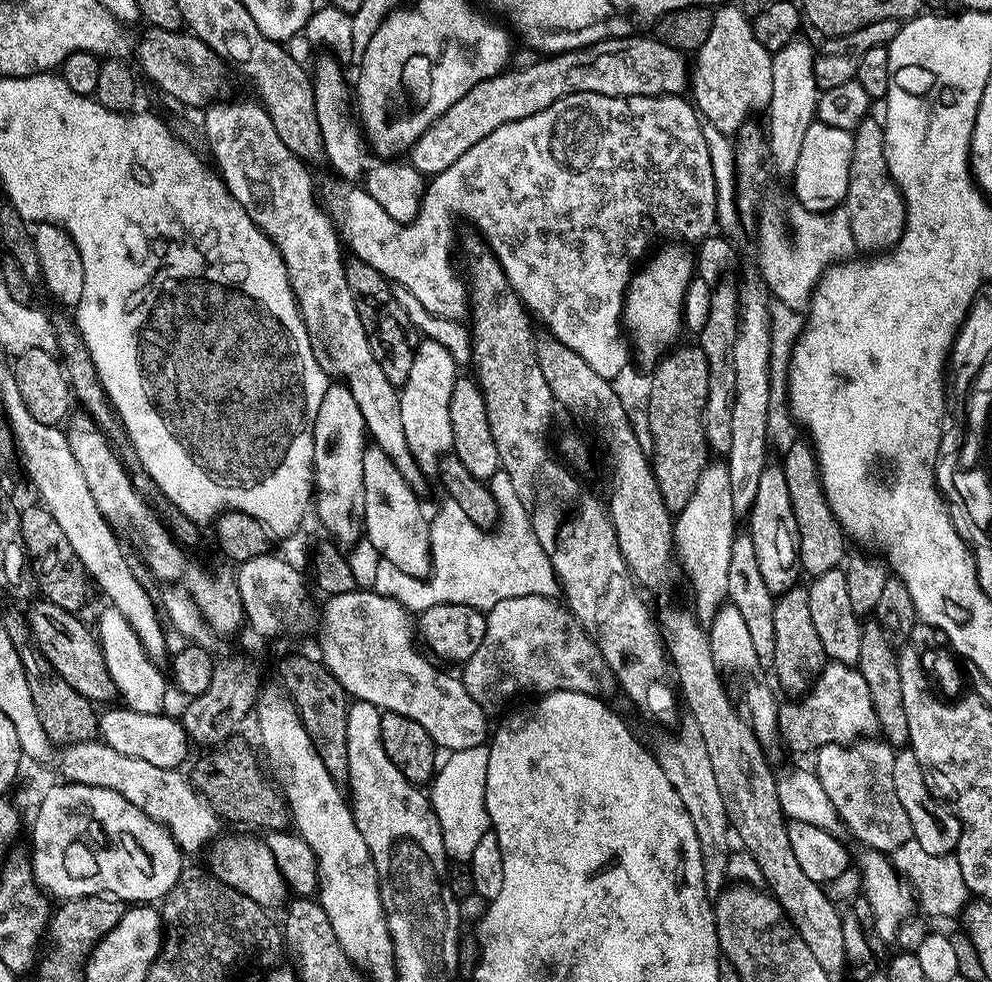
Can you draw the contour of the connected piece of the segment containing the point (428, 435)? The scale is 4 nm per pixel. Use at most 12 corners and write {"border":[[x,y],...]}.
{"border":[[423,339],[399,417],[421,472],[452,449],[450,350]]}

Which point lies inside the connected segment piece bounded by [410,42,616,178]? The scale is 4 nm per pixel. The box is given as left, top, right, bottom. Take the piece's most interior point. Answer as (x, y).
(510, 96)

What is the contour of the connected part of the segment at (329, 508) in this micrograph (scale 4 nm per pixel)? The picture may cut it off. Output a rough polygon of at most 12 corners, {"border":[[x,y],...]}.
{"border":[[329,383],[314,418],[314,505],[327,535],[364,530],[366,425]]}

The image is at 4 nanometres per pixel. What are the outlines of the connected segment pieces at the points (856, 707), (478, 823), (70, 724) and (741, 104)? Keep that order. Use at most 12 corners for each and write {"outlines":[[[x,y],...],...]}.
{"outlines":[[[825,663],[811,688],[778,708],[792,752],[877,735],[856,666]],[[488,748],[458,750],[430,781],[449,857],[490,830]],[[27,619],[2,622],[52,743],[97,739],[97,709],[60,677]],[[743,7],[716,8],[690,68],[694,107],[725,134],[767,109],[772,57]]]}

